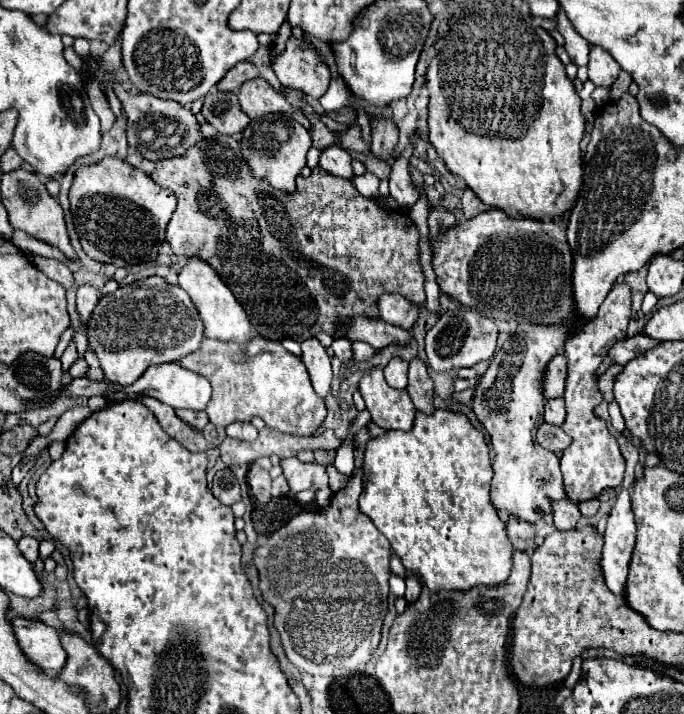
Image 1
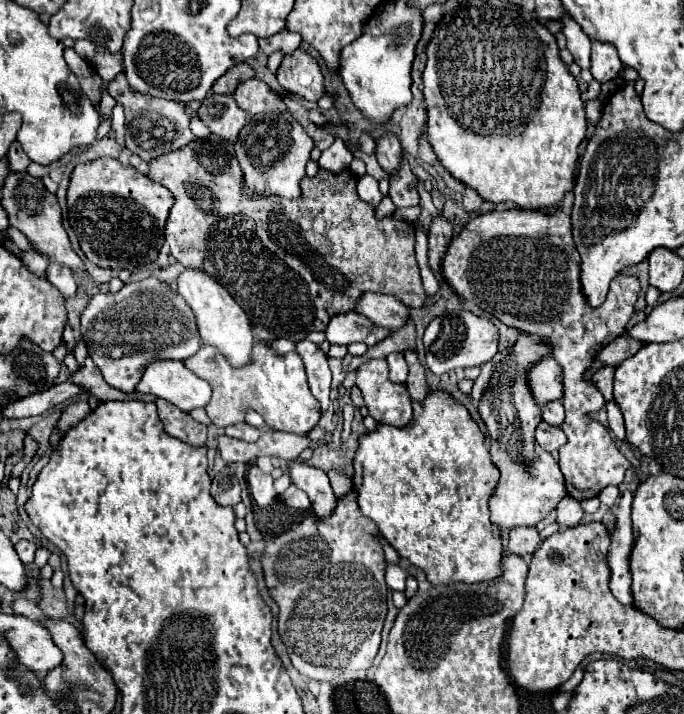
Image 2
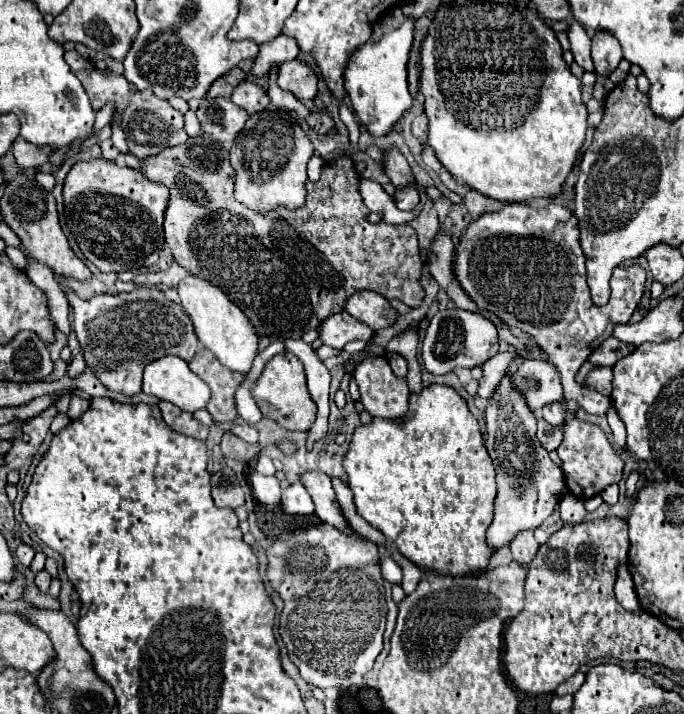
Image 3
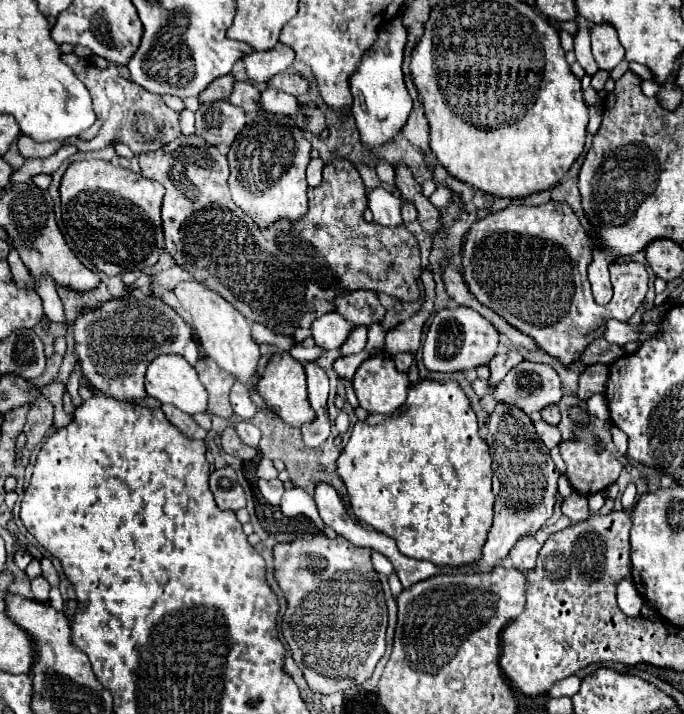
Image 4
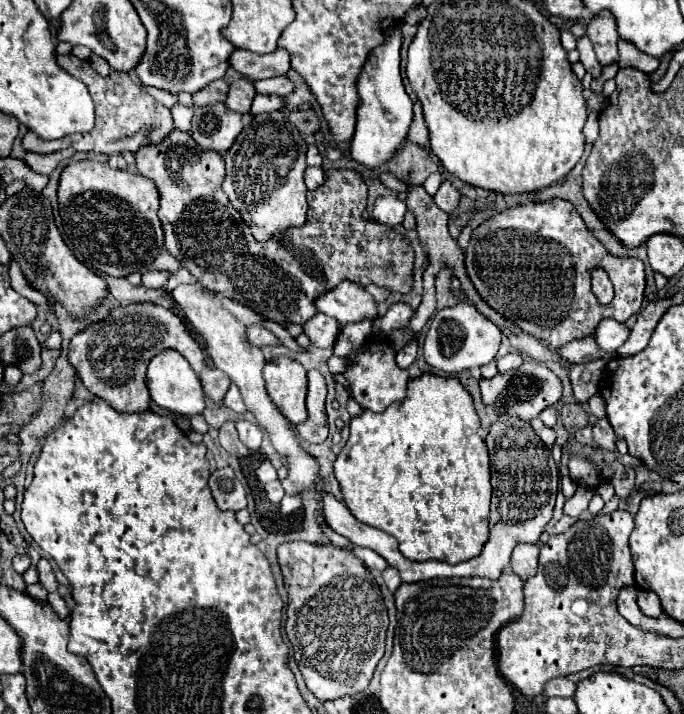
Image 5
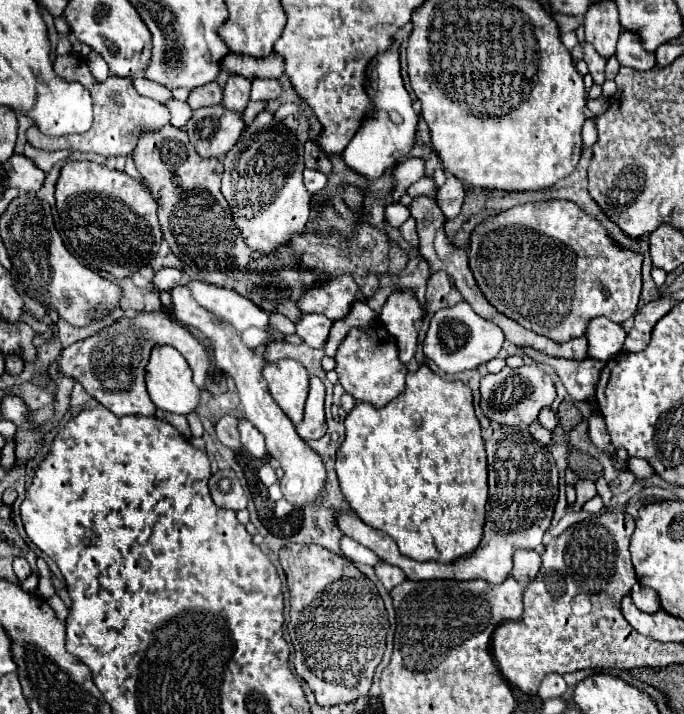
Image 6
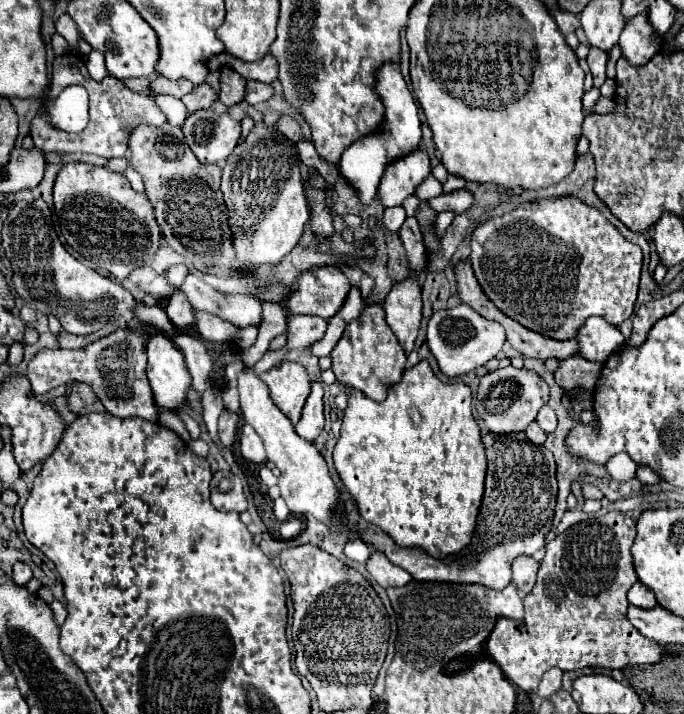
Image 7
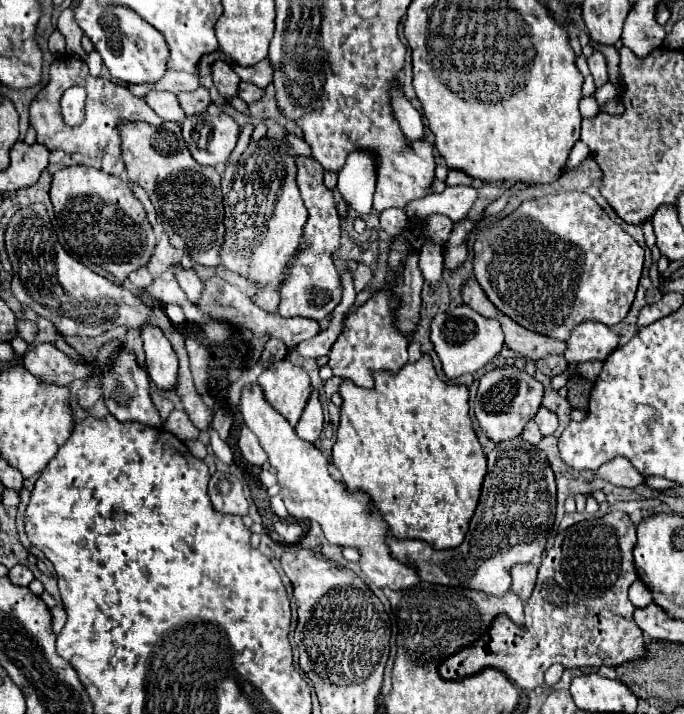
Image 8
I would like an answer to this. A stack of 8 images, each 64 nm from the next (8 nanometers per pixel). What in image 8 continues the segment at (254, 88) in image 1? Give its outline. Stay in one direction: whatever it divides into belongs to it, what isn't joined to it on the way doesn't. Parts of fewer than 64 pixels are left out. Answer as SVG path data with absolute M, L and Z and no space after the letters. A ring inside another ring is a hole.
M216 60L216 62L212 64L212 78L214 78L216 90L218 90L222 96L228 96L228 98L230 98L230 96L236 96L240 78L238 78L238 74L236 74L226 62Z

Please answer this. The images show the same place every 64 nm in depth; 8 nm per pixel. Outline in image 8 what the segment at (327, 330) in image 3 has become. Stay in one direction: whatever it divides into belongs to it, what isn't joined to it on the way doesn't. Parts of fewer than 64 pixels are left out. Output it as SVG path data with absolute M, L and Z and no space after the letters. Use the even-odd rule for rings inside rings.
M212 274L210 280L204 282L204 290L202 290L202 296L200 296L200 302L196 304L196 308L204 314L210 314L210 316L216 316L216 318L222 318L238 328L244 328L244 330L250 330L252 332L252 340L258 340L258 338L280 338L288 348L312 338L318 334L318 322L316 320L304 320L304 318L282 318L278 314L270 314L270 312L264 312L260 310L250 296L246 296L236 284L230 284L226 280L222 280L218 274Z

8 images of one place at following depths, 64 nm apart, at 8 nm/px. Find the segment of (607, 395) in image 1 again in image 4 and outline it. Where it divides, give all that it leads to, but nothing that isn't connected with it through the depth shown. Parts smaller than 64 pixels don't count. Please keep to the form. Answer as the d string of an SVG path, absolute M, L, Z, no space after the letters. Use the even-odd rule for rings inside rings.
M592 364L586 366L578 376L578 398L586 402L592 394L604 392L608 380L608 366L606 364Z

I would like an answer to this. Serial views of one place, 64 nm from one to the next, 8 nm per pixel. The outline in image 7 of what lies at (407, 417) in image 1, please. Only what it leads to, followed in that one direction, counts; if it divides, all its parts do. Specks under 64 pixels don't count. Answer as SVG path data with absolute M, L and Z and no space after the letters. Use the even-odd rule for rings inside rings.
M370 304L362 310L362 314L352 320L338 344L334 346L332 354L332 372L336 378L346 384L348 388L356 388L370 396L372 400L384 400L386 388L390 384L400 382L400 376L406 368L406 352L390 326L386 324L386 312L382 304Z

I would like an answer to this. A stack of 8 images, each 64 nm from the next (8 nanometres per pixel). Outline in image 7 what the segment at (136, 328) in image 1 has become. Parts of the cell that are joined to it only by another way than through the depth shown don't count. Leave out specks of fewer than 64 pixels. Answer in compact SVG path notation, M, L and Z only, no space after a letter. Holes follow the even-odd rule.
M130 326L124 330L116 330L110 336L82 348L82 350L50 350L42 348L28 362L28 378L32 382L34 394L46 394L48 390L72 384L74 380L86 382L94 388L96 396L104 404L104 408L116 418L144 418L148 422L158 422L156 404L152 400L152 388L146 378L146 340L154 332L154 328L144 328L142 332L134 332ZM178 334L174 340L184 356L186 356L186 364L190 366L190 374L192 374L192 384L196 388L198 394L202 394L204 390L210 388L210 370L212 370L212 358L204 346L202 340L190 336L190 334Z

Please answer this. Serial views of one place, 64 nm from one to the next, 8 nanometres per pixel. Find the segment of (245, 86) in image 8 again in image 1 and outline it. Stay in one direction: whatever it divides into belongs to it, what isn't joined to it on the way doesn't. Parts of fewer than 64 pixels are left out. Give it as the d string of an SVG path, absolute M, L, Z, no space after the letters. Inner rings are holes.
M290 38L272 68L284 88L300 90L312 98L322 98L330 84L330 70L306 40Z

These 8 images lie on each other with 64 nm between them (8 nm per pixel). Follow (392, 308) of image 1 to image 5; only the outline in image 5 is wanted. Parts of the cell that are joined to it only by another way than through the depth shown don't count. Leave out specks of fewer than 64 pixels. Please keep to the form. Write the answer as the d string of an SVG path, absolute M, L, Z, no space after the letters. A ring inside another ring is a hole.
M344 280L334 290L320 294L314 300L314 306L318 312L336 318L340 324L378 316L374 298L352 280Z

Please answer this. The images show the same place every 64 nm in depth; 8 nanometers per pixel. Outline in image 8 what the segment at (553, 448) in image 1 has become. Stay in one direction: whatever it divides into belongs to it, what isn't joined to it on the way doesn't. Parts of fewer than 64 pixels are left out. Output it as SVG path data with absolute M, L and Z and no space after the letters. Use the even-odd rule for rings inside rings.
M530 420L530 422L524 426L522 440L528 442L528 444L538 444L538 442L542 440L542 434L540 434L540 430L538 430L538 426L536 426L534 420Z

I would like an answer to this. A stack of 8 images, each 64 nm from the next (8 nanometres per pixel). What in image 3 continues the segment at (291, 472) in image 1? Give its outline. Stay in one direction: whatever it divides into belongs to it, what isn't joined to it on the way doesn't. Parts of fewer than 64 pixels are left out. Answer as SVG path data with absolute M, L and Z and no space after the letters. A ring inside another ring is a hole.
M306 472L302 476L302 482L308 490L308 494L312 496L314 500L314 506L316 506L316 516L326 522L326 524L332 524L334 528L338 528L340 532L346 532L350 536L360 536L358 532L354 532L350 528L350 524L346 522L346 518L342 516L342 508L336 500L336 494L334 494L334 488L332 488L332 482L326 474L322 472Z

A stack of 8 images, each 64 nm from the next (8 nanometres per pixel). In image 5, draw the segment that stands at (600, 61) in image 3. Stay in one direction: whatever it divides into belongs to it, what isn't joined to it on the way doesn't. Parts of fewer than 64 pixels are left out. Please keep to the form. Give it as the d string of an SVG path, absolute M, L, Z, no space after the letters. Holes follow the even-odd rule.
M602 10L600 14L592 16L592 20L588 22L586 28L586 36L590 38L594 52L598 56L598 60L608 66L612 62L618 60L618 28L616 28L616 20L612 16L612 12Z

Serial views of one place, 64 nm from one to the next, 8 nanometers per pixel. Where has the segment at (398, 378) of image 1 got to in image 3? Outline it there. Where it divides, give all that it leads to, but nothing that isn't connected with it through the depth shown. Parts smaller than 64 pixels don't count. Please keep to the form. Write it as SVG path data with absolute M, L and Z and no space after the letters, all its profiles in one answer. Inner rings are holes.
M392 354L390 356L390 366L392 366L392 370L394 370L394 374L396 376L406 376L406 358L404 356L400 356L400 354Z

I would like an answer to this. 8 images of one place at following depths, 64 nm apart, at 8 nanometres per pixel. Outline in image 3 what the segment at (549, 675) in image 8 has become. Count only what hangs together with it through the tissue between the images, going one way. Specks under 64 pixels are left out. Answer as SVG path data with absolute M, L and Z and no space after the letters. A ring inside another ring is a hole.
M576 672L572 678L568 678L566 682L562 682L556 690L554 690L554 694L556 696L564 696L564 694L574 694L580 686L582 686L582 682L584 682L584 674L582 672Z

